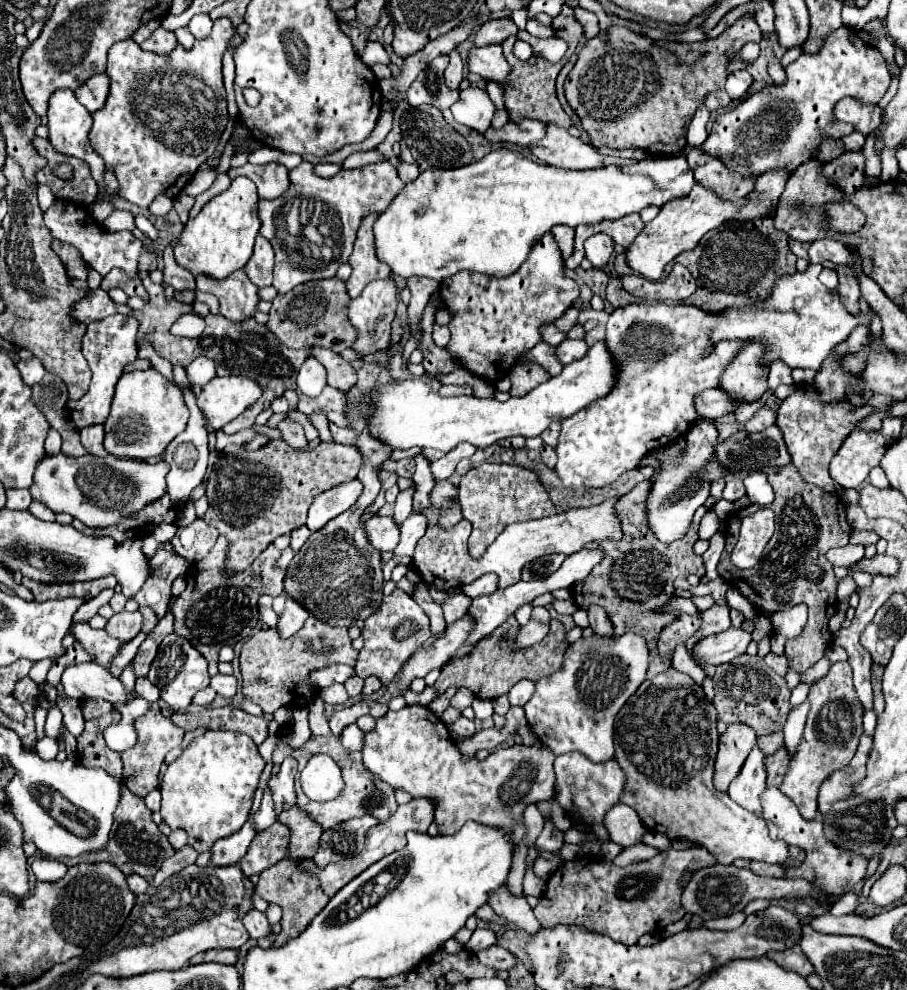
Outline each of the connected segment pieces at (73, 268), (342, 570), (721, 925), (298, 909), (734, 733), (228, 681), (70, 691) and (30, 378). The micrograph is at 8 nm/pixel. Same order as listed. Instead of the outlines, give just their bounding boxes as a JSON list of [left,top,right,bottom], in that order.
[[63,246,89,280],[285,430,391,626],[705,912,745,930],[255,858,329,946],[715,722,757,790],[211,674,237,698],[61,662,129,704],[17,358,45,386]]

